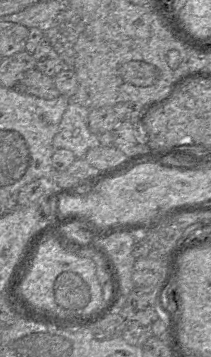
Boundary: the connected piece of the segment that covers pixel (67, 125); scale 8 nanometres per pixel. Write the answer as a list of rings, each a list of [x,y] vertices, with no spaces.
[[[70,100],[53,138],[55,149],[70,150],[78,159],[84,158],[88,150],[100,146],[98,135],[88,126],[89,112],[86,107]]]

